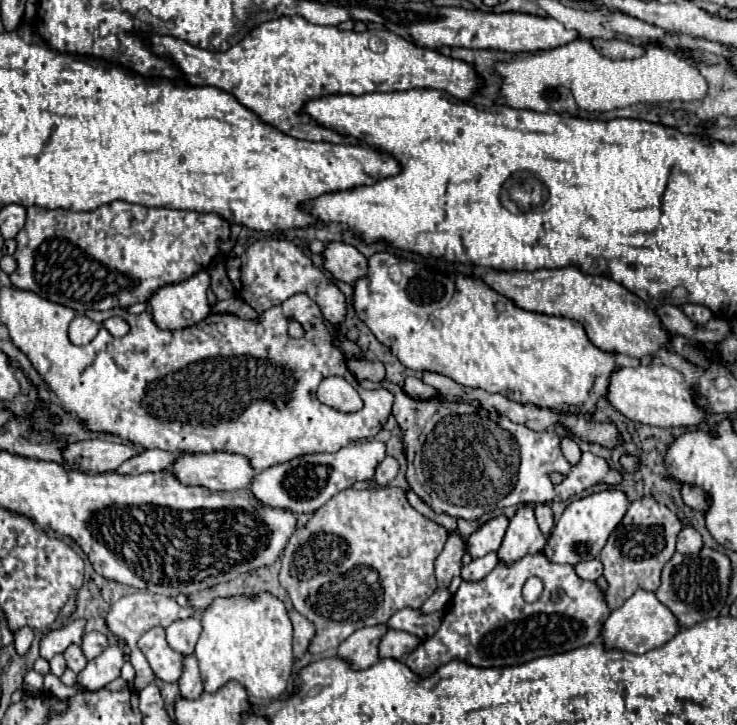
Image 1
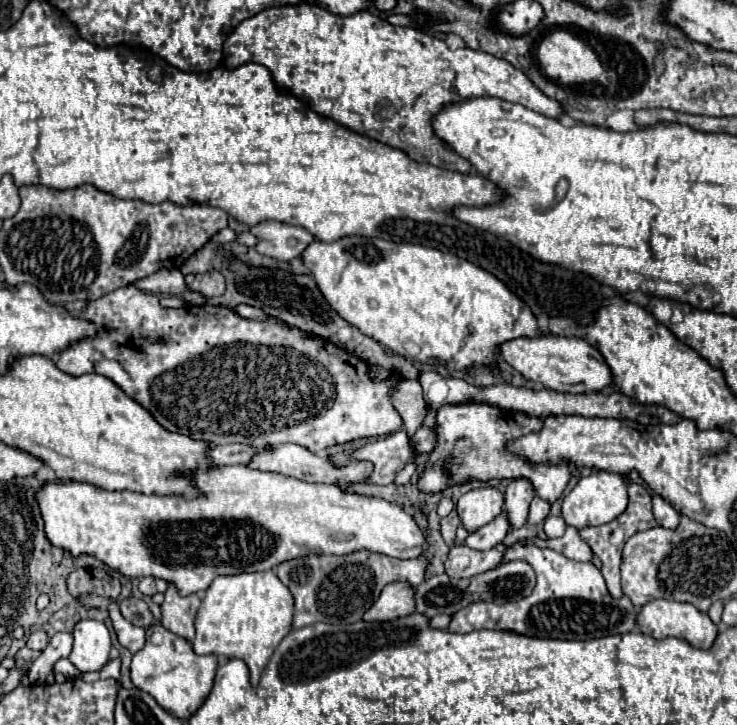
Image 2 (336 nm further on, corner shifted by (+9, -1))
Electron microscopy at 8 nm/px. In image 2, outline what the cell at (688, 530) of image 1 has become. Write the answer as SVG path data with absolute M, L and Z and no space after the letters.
M660 495L652 497L652 513L654 513L654 519L658 521L658 525L662 525L666 529L678 527L678 513Z

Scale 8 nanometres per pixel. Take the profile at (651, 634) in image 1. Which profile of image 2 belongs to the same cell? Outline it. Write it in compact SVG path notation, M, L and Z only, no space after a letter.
M656 599L646 603L638 613L638 627L644 635L650 635L654 639L676 637L688 641L696 649L710 649L718 637L718 625L708 617L708 613L698 611L692 603L678 603L666 599Z

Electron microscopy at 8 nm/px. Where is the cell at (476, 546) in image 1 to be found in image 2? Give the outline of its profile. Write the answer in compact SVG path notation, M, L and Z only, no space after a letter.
M480 487L464 493L458 503L458 515L468 533L480 529L490 523L496 515L500 515L504 507L504 495L496 487Z

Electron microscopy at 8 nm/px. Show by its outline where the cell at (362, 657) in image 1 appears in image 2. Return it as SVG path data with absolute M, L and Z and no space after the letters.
M404 581L386 585L378 601L372 605L372 609L364 613L364 621L392 621L414 613L416 611L414 593L416 589L412 585L404 585Z

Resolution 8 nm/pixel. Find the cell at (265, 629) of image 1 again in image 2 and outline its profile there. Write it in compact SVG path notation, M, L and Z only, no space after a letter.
M262 571L262 573L238 573L236 577L216 577L212 585L206 589L206 595L202 599L202 605L196 615L196 639L192 643L194 651L198 655L218 655L218 657L238 657L246 661L250 669L250 681L252 685L258 685L260 675L272 657L278 643L288 635L292 629L292 611L294 611L294 599L288 587L276 577L274 571Z

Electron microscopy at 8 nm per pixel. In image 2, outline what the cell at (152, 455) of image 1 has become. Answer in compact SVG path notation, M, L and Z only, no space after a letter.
M232 443L224 447L216 445L210 449L210 461L214 465L248 465L248 461L252 461L252 457L260 451L264 449L244 445L244 443Z

